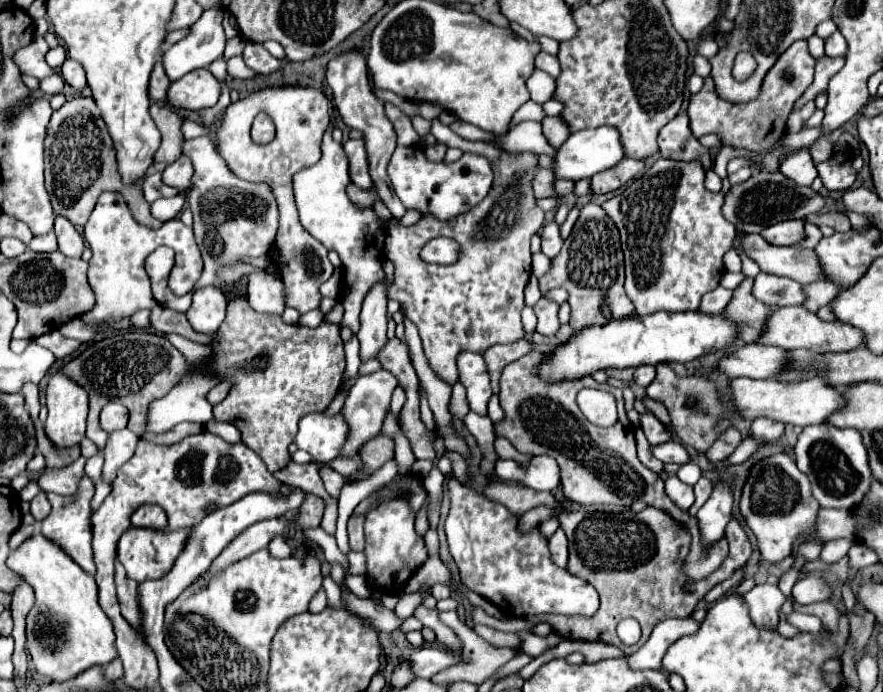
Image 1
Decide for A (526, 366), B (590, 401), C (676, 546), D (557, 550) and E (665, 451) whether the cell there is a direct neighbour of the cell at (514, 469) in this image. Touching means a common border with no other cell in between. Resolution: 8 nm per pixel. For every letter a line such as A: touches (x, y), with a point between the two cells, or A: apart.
A: touches (556, 462)
B: apart
C: touches (525, 486)
D: apart
E: apart

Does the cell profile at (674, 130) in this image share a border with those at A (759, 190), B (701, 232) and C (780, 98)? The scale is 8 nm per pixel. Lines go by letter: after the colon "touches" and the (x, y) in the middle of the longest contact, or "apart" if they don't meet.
A: apart
B: touches (684, 161)
C: touches (690, 127)

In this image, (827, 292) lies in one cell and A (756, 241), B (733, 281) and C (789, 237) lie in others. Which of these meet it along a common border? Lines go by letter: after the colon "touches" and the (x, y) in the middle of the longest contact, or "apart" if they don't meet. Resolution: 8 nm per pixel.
A: touches (815, 282)
B: apart
C: apart

